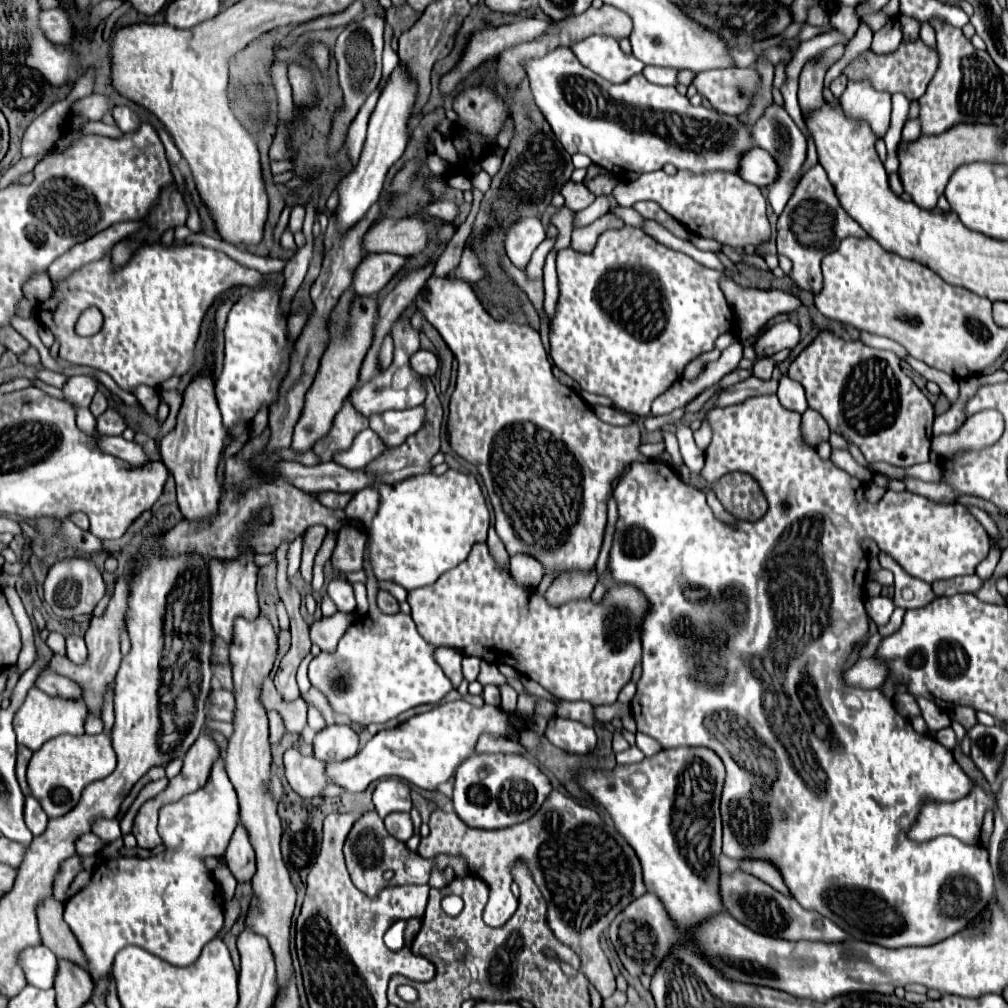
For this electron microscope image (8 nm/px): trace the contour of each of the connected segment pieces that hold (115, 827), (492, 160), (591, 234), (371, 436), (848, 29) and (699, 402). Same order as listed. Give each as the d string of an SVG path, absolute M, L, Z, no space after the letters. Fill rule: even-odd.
M113 818L113 820L97 820L97 822L93 824L93 832L95 832L105 844L121 838L119 822L117 822L115 818Z
M489 154L489 156L485 156L485 158L481 160L481 168L483 168L489 176L495 176L495 172L499 172L499 168L501 168L501 158Z
M605 222L605 224L597 224L595 226L587 226L587 228L577 228L573 230L573 250L577 252L591 252L595 246L595 240L605 232L605 230L619 230L623 226L615 226L615 222ZM611 224L611 226L609 226Z
M367 428L355 436L351 448L335 452L333 462L341 464L349 470L363 470L369 466L369 462L379 458L385 450L389 450L387 444L373 430Z
M838 5L830 14L830 23L834 28L841 30L847 36L847 41L849 41L855 35L860 21L855 16L854 7Z
M719 384L707 388L703 394L699 394L699 396L697 396L689 406L687 406L687 410L689 410L689 412L697 412L697 410L699 410L699 408L701 408L701 406L703 406L703 404L713 396L713 394L717 394L717 392L719 392Z

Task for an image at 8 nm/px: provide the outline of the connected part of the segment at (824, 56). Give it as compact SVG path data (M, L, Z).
M833 46L821 52L817 58L811 58L803 66L803 72L799 76L799 104L805 118L813 110L819 110L825 104L825 100L833 106L839 103L829 88L823 88L823 76L829 70L829 66L837 62L841 56L843 56L843 46Z

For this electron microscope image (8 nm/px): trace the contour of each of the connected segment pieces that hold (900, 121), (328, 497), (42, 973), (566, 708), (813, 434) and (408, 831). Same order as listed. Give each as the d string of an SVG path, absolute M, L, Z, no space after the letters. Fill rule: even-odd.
M893 94L893 110L891 110L891 126L889 126L889 134L901 134L901 128L907 120L907 112L909 112L909 100L903 94Z
M323 492L319 495L319 501L326 507L331 509L344 510L354 494L338 493L338 492Z
M47 946L25 948L19 956L19 964L25 972L27 984L41 990L53 988L57 976L57 958Z
M557 702L557 716L565 716L571 720L579 720L587 726L595 724L593 718L593 706L587 702Z
M811 408L803 414L803 432L809 438L811 446L817 446L821 440L829 438L829 426L825 418L817 410L811 410Z
M395 812L387 816L385 826L387 826L387 832L401 842L407 842L413 836L413 822L411 822L411 816L405 812Z

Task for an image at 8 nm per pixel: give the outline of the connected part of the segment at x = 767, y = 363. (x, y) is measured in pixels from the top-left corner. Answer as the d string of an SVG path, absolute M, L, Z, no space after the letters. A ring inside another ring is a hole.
M785 349L775 353L771 358L763 358L763 360L757 360L753 364L753 374L759 376L761 380L771 380L771 372L773 372L773 366L786 360L791 353L791 350Z

